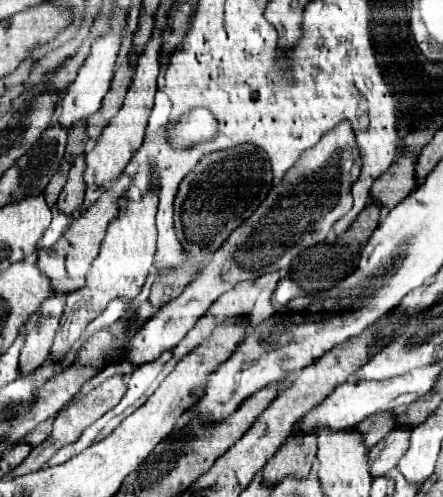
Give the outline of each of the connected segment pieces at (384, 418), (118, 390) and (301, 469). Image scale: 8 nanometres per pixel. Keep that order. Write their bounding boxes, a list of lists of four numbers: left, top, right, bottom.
[[356,410,396,448],[12,374,126,476],[264,432,316,480]]

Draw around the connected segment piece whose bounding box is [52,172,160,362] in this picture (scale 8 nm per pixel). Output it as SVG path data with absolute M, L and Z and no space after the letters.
M152 172L148 192L144 196L140 196L138 200L126 198L126 206L108 224L106 236L100 244L100 254L96 256L96 260L92 262L92 266L86 274L84 288L72 292L66 298L66 308L70 308L70 310L66 310L62 314L62 324L58 328L58 334L56 334L56 340L52 346L52 356L56 362L64 360L64 354L80 338L80 334L84 330L84 322L88 322L88 312L100 314L106 308L106 304L116 296L122 296L122 298L126 298L126 302L130 302L132 298L136 298L140 294L142 284L146 280L146 274L152 268L154 254L156 254L154 218L158 212L158 186L160 186L160 178L156 172Z

